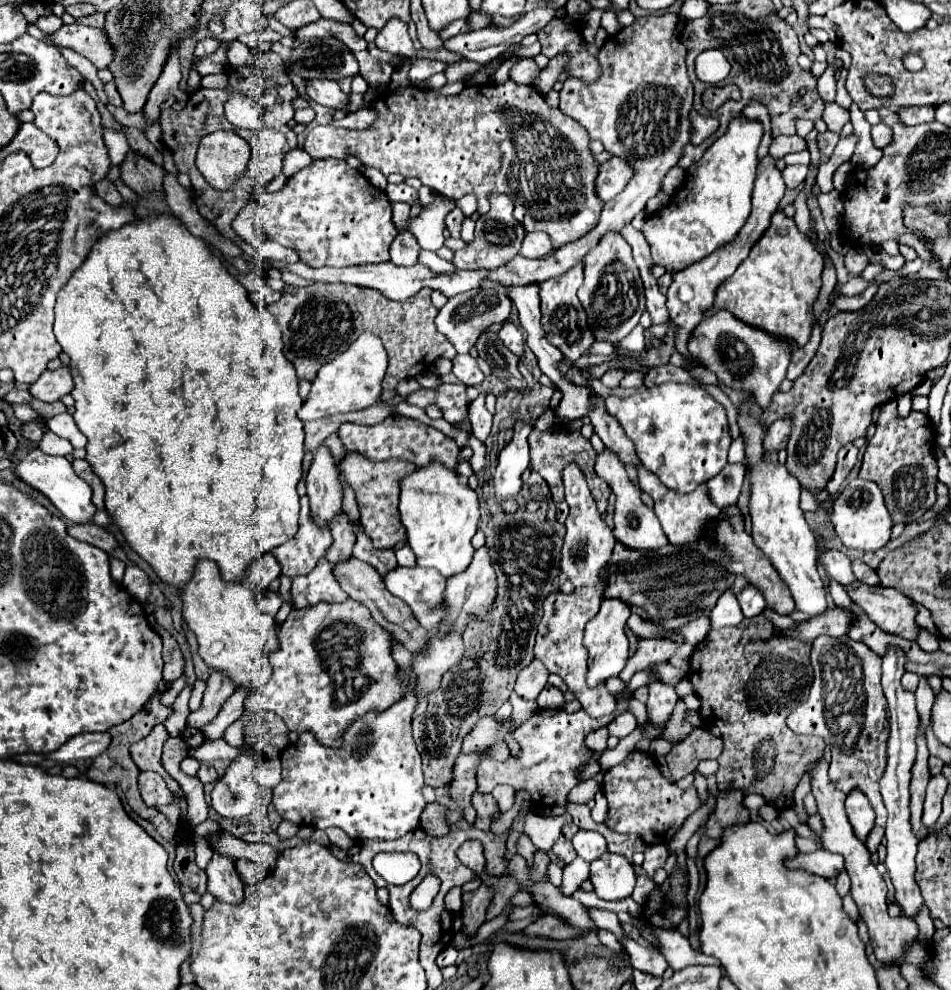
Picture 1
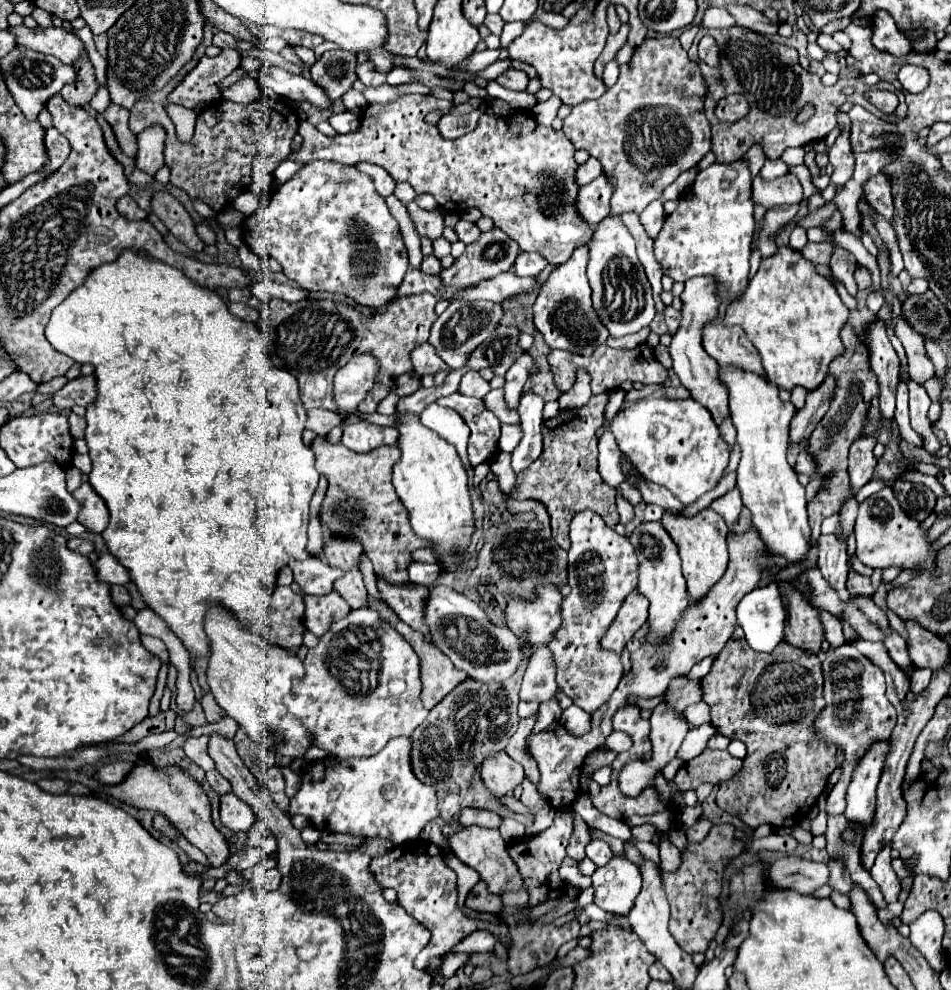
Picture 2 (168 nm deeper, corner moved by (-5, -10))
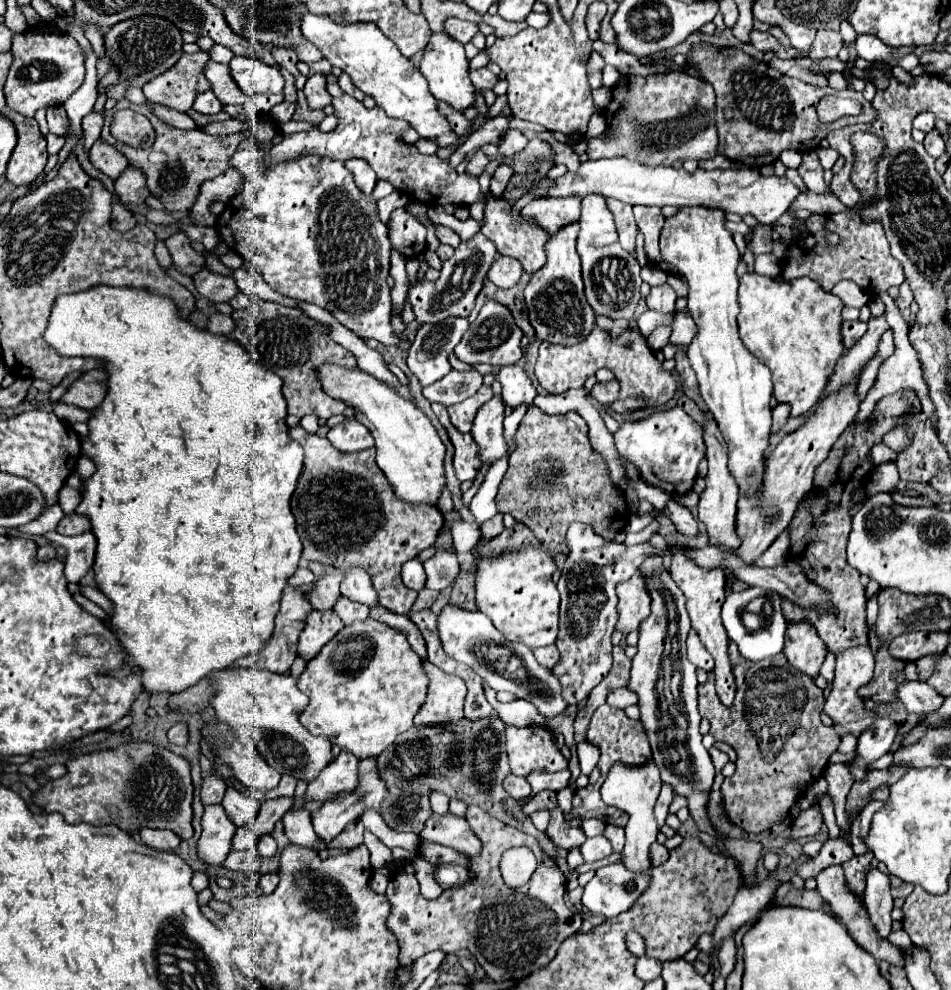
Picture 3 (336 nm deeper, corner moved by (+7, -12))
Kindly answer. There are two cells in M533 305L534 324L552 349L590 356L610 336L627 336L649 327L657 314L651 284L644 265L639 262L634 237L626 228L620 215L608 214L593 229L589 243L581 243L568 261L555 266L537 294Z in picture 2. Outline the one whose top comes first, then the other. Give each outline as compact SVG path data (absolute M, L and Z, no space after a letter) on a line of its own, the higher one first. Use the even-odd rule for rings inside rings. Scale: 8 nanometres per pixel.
M608 214L601 219L596 229L593 229L592 238L587 245L587 277L592 289L591 299L610 336L627 336L649 327L657 314L653 291L644 265L639 262L634 237L620 219L620 215Z
M581 243L572 252L568 261L555 266L548 280L538 291L533 305L534 324L552 349L560 349L573 354L590 356L598 346L610 337L609 330L599 318L591 299L592 289L587 277L589 247Z

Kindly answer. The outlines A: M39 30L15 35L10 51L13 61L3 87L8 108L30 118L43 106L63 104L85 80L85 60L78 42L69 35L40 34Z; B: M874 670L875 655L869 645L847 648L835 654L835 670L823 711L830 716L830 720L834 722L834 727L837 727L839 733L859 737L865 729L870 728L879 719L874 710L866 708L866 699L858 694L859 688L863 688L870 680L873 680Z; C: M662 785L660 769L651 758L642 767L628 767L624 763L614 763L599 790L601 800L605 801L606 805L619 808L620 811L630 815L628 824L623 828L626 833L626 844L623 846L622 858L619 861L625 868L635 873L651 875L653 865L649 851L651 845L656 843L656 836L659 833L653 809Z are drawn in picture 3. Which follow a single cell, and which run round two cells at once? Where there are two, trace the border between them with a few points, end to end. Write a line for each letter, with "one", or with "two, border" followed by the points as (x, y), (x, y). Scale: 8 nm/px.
A: one
B: one
C: one

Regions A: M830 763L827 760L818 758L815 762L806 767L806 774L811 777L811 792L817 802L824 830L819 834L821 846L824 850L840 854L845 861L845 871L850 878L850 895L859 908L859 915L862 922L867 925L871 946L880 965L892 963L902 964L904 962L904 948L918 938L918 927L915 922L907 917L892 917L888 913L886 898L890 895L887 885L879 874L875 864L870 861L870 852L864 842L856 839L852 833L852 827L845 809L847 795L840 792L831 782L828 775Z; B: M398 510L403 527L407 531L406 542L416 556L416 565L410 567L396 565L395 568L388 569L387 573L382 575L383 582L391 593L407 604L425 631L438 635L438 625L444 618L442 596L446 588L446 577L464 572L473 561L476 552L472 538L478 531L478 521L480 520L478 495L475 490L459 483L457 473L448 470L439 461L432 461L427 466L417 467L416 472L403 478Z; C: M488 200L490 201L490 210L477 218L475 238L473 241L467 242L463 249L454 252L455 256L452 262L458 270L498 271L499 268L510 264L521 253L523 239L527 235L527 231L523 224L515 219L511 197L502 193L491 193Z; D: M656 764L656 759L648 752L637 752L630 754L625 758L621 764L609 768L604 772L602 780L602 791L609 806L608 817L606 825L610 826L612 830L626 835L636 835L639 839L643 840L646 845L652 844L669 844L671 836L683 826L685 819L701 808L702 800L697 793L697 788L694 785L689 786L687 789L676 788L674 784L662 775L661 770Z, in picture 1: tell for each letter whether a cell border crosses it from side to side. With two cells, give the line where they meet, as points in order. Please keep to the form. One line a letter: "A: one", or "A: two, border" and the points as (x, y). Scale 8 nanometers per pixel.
A: one
B: two, border (415, 565), (433, 567), (445, 577)
C: one
D: one

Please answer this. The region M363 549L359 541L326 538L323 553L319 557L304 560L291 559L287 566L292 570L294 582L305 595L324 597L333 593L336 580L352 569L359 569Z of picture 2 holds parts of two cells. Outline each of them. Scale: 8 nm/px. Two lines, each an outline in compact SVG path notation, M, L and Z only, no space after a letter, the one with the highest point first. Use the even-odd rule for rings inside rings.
M326 538L323 553L319 558L329 566L347 573L349 570L360 568L362 555L363 549L359 541Z
M306 557L304 560L291 559L287 565L292 570L294 582L300 585L305 595L324 597L333 593L336 580L339 580L344 572L329 566L319 557Z

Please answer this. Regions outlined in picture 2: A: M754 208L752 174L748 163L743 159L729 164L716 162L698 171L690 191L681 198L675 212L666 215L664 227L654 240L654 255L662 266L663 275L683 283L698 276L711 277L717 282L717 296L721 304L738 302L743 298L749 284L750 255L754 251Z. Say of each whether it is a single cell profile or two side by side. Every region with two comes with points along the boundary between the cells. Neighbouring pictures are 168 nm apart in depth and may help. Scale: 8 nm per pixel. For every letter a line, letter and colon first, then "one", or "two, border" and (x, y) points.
A: one

